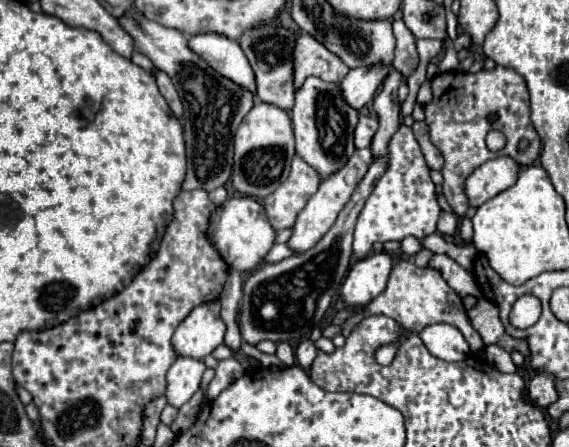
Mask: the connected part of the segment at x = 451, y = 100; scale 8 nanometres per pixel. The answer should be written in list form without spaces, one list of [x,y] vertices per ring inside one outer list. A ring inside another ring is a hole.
[[[496,66],[494,70],[480,70],[476,74],[470,72],[446,72],[430,80],[432,82],[432,94],[434,100],[424,106],[426,110],[426,124],[430,128],[430,140],[444,156],[442,176],[444,176],[444,196],[452,210],[462,218],[468,210],[468,198],[464,194],[464,180],[484,162],[498,158],[498,156],[510,156],[514,158],[522,168],[530,166],[538,160],[542,144],[540,136],[536,134],[532,122],[530,122],[530,100],[528,100],[528,88],[520,74],[516,74],[510,68]],[[494,114],[496,120],[490,122],[488,116]],[[490,130],[500,130],[506,136],[506,148],[500,152],[490,152],[486,148],[486,134]],[[520,140],[528,140],[528,150],[520,150]]]

